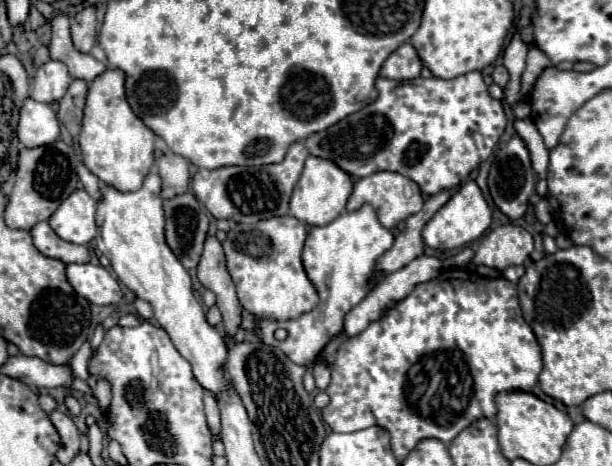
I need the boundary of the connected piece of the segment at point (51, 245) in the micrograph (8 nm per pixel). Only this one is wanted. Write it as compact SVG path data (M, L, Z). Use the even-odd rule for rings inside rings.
M47 221L37 223L37 225L31 229L31 237L33 237L35 247L37 247L43 255L53 257L53 259L59 259L59 261L63 261L65 265L69 265L69 263L87 263L87 261L89 261L89 249L87 249L87 247L75 245L75 243L69 243L69 241L63 241L63 239L49 227Z

